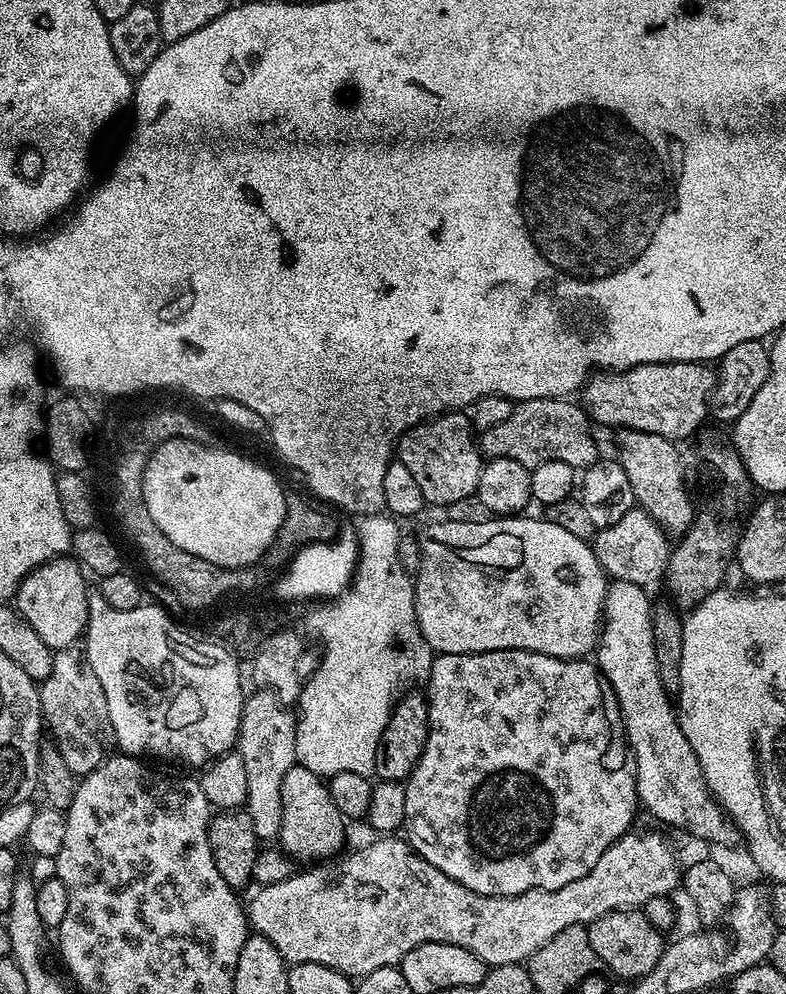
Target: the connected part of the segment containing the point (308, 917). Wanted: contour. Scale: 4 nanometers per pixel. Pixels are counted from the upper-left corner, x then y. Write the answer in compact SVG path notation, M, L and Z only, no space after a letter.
M629 830L623 836L618 837L613 844L608 847L602 854L602 858L598 858L598 862L593 868L582 878L578 878L574 882L570 882L561 888L531 888L518 894L517 896L487 896L480 894L466 886L459 884L457 880L446 875L440 868L434 867L429 862L427 855L415 852L417 849L411 843L407 844L404 840L399 840L396 834L384 834L373 844L368 844L365 848L360 848L357 852L352 852L348 856L348 865L344 868L344 873L337 878L333 884L316 884L316 880L310 873L304 872L293 874L287 880L278 882L277 884L266 884L259 889L260 893L249 903L246 908L248 923L259 935L265 936L277 950L284 955L285 961L289 965L301 964L302 962L318 962L322 966L330 966L339 972L345 972L347 976L353 978L363 978L380 967L390 967L399 965L405 954L410 950L414 950L423 944L433 944L434 942L442 942L443 944L457 944L466 950L475 953L485 965L495 966L497 964L519 964L527 961L542 946L546 946L546 942L550 942L550 938L554 938L554 934L558 934L561 930L566 930L566 926L574 926L575 924L590 925L598 918L602 918L610 912L619 910L636 910L645 905L648 900L655 900L659 896L668 896L676 891L682 880L681 865L676 865L676 852L668 845L668 840L660 832L636 832L637 830Z

